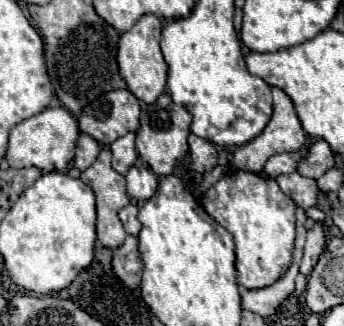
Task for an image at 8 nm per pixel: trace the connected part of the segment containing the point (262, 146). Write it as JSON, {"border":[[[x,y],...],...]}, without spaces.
{"border":[[[273,88],[273,116],[271,122],[267,124],[267,128],[249,144],[239,146],[233,152],[233,166],[239,170],[247,170],[247,172],[261,172],[265,162],[281,152],[297,152],[307,144],[307,134],[295,114],[295,106],[291,102],[291,98],[281,90],[281,88]]]}

